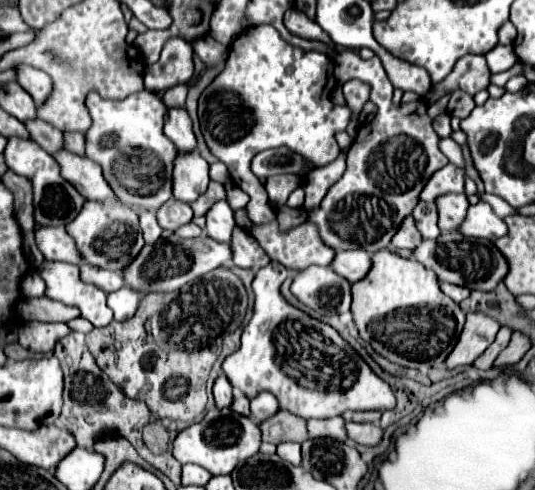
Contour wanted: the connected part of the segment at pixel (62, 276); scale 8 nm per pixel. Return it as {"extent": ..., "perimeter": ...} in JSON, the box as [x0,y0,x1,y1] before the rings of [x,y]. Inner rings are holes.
{"extent":[40,261,112,327],"perimeter":[[[44,261],[40,265],[40,277],[46,281],[46,295],[50,299],[78,307],[82,317],[94,327],[104,327],[112,321],[112,309],[106,305],[106,293],[96,285],[84,283],[78,275],[78,265]]]}

